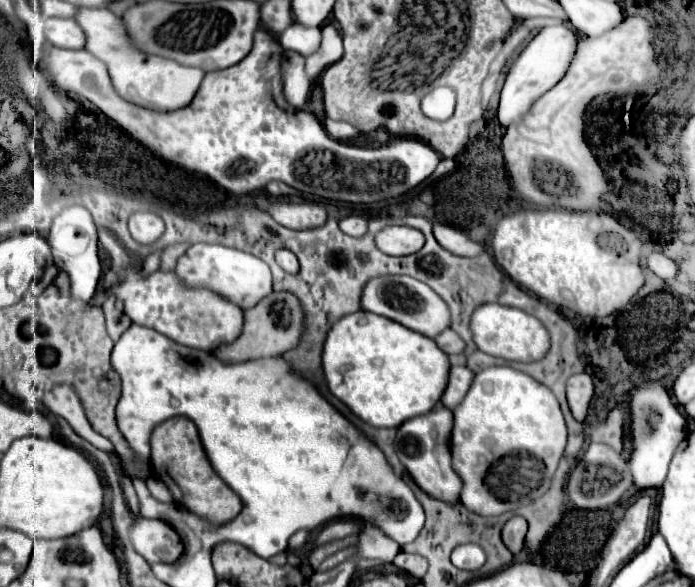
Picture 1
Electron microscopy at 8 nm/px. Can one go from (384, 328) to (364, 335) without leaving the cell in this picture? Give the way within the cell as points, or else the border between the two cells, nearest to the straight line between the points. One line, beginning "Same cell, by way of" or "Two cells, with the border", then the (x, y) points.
Same cell, by way of (373, 327)

